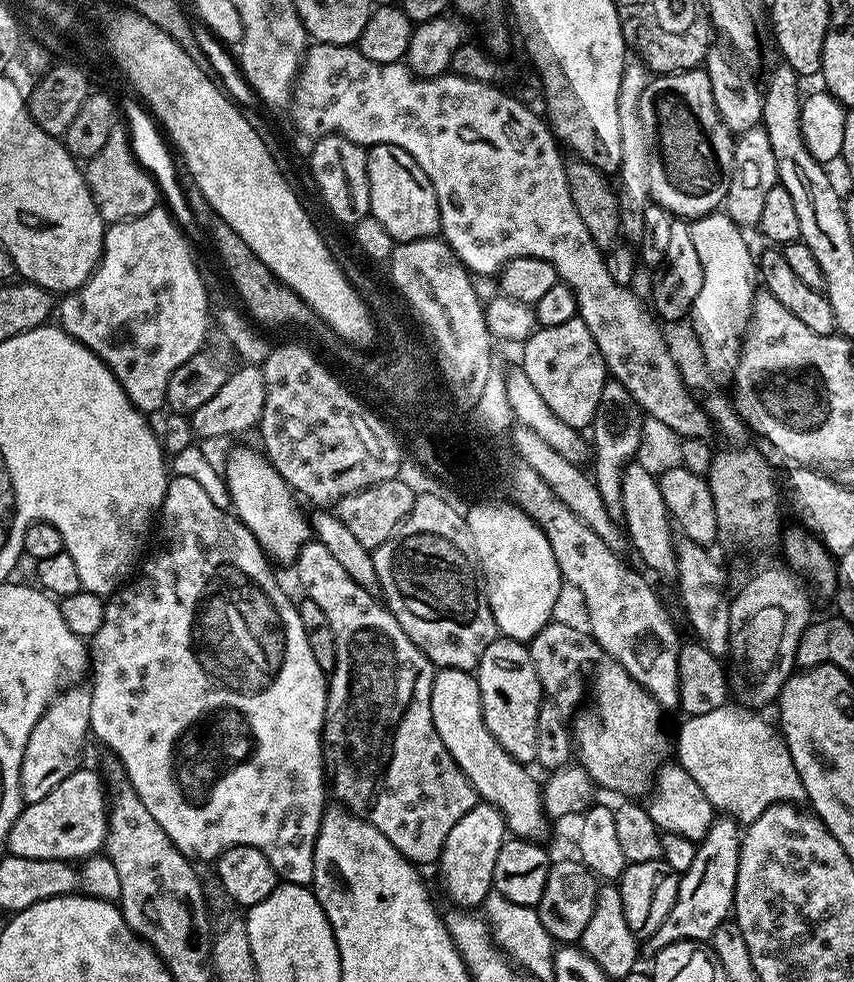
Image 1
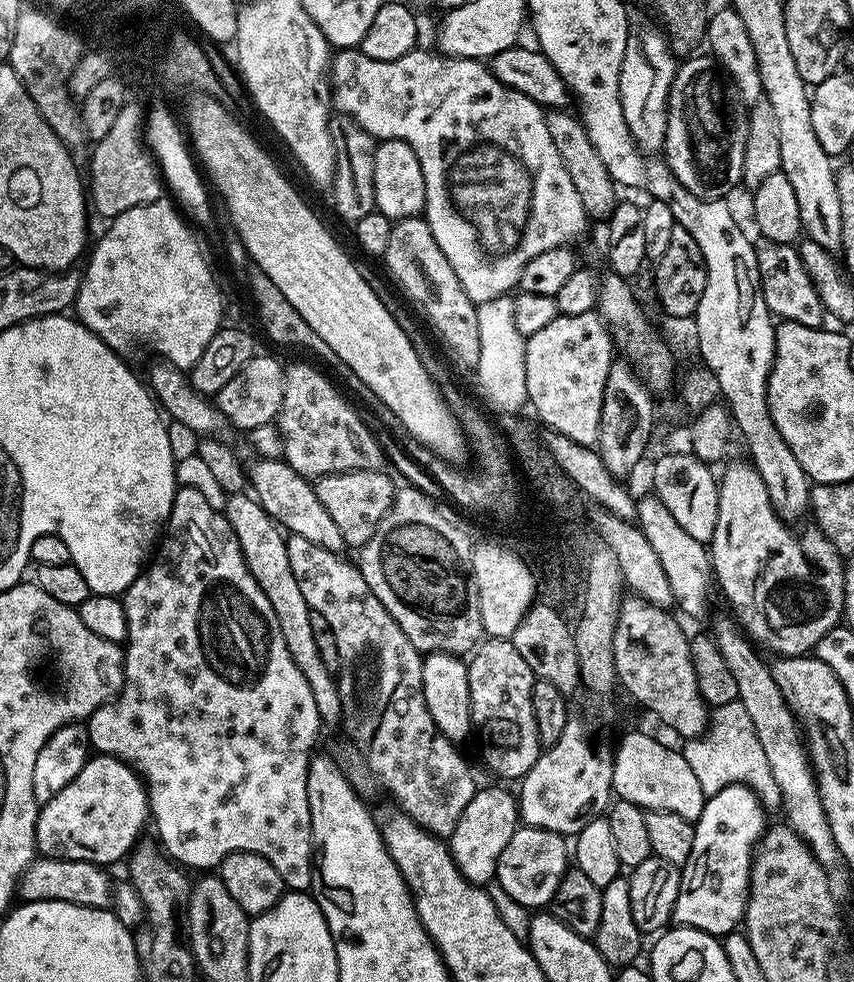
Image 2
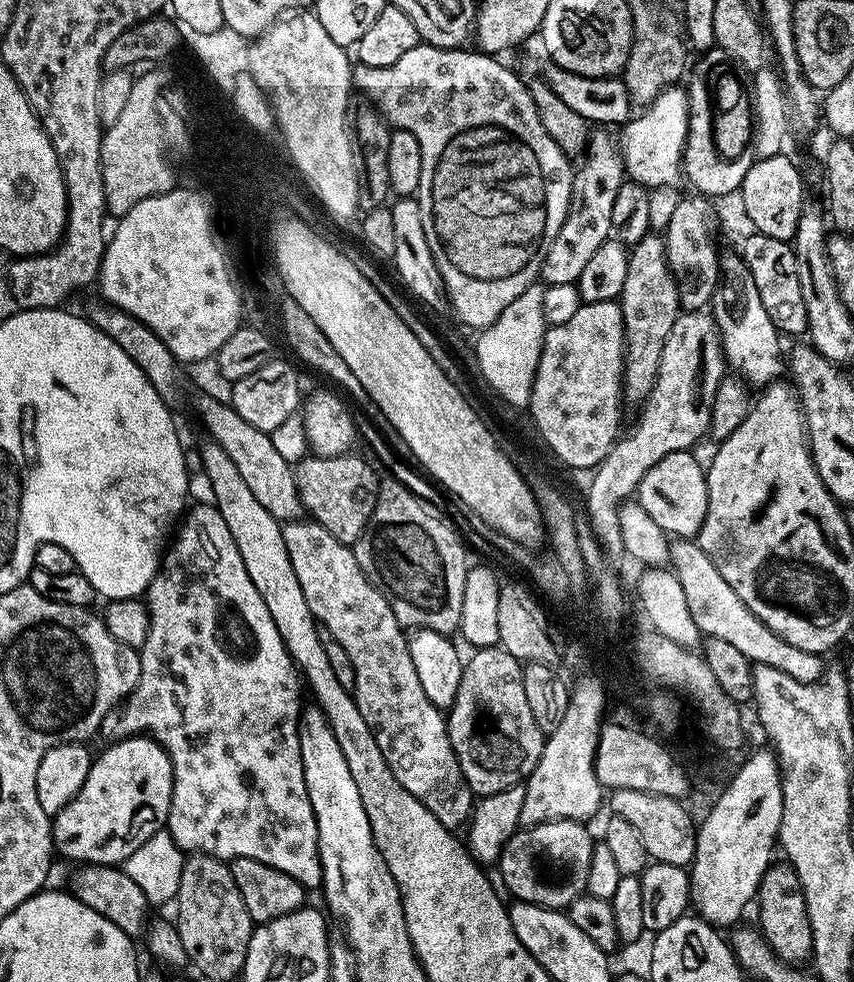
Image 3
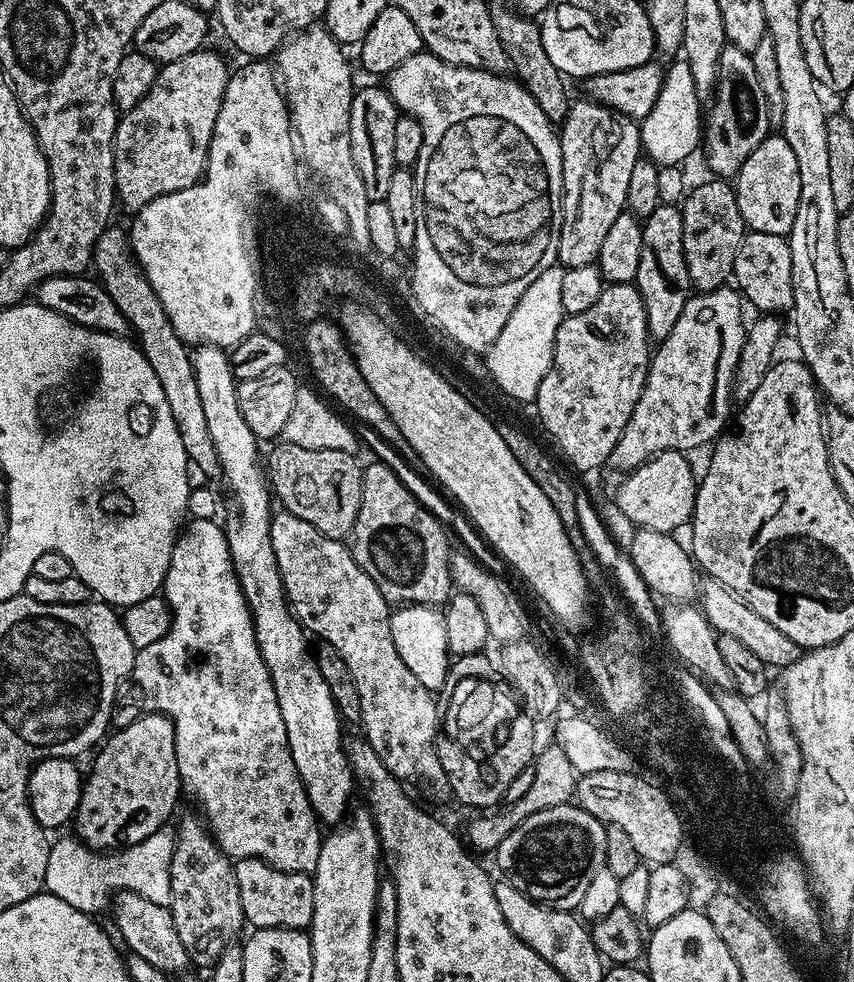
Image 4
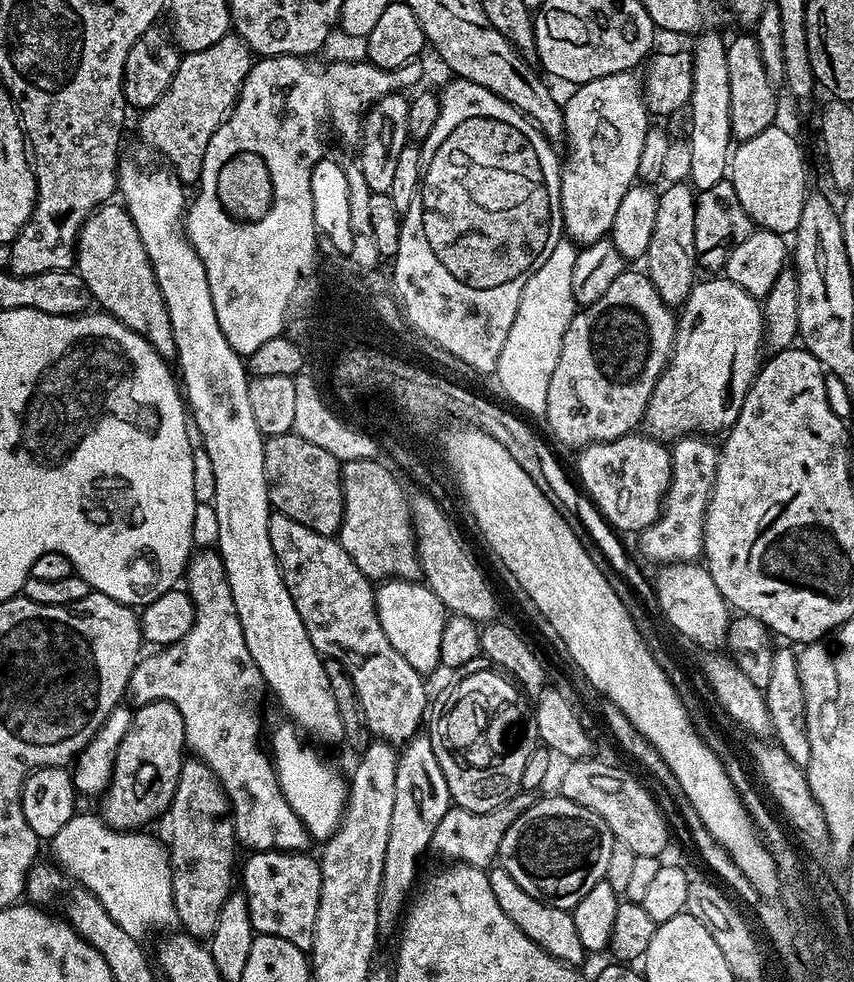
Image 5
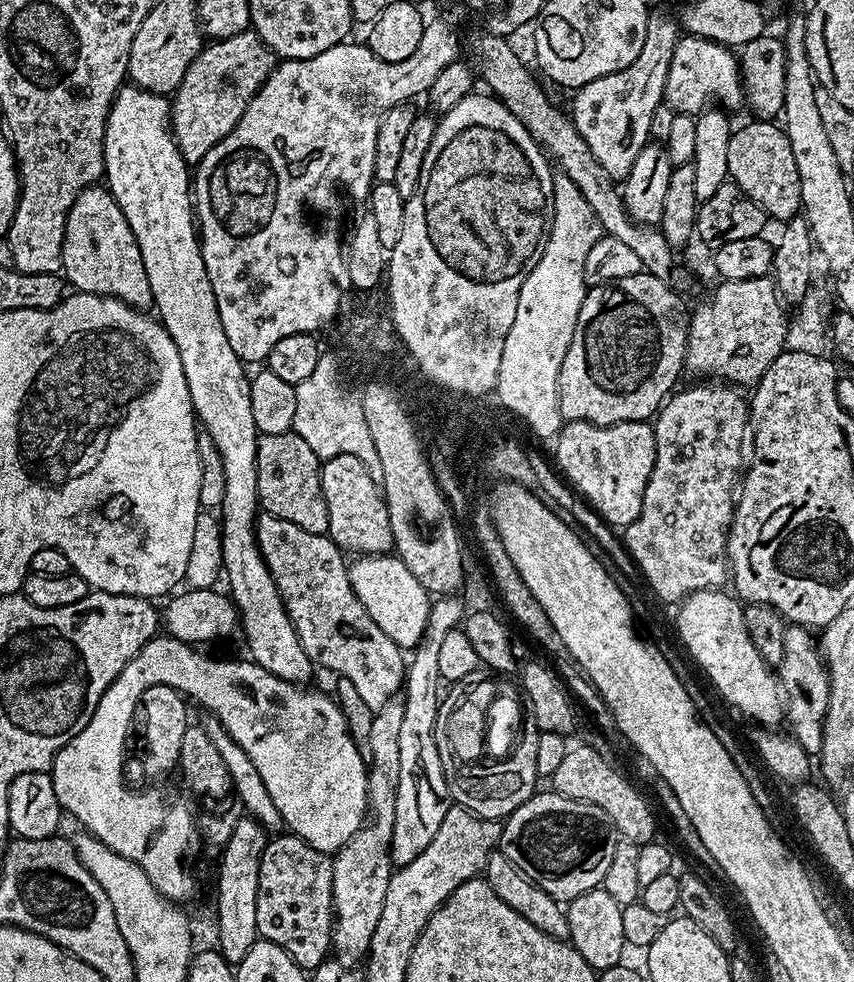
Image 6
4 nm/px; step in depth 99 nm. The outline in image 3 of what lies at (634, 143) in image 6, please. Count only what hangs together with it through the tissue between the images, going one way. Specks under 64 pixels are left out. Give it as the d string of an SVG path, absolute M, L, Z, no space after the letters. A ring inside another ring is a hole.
M593 131L579 157L580 165L575 165L572 173L572 201L562 222L562 230L558 230L544 259L538 264L538 276L545 285L575 284L583 268L590 263L592 255L598 251L598 246L605 244L613 235L611 215L614 213L614 200L619 187L626 181L626 173L617 137L608 132L611 131Z

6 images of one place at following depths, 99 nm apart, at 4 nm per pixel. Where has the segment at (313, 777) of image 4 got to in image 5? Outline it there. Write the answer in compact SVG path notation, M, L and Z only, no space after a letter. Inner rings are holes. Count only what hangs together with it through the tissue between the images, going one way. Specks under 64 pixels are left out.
M121 159L118 164L118 192L121 197L124 195L123 207L128 209L134 226L138 226L142 246L146 246L146 254L162 290L162 298L170 314L176 360L178 365L180 364L178 376L182 381L182 395L190 413L191 423L195 431L196 428L200 431L199 443L206 450L206 454L210 454L210 466L214 466L214 498L211 504L218 516L218 538L214 548L220 553L224 573L230 582L230 594L238 610L238 622L242 622L242 638L246 638L246 650L250 650L250 658L254 658L254 666L258 666L267 691L270 690L276 695L281 710L288 715L285 717L295 724L305 737L311 738L317 745L339 745L344 738L342 718L338 718L338 705L334 703L334 693L330 691L330 682L326 679L325 657L320 655L314 642L310 642L306 626L302 626L302 614L298 614L298 606L294 606L294 598L290 598L290 590L286 590L286 582L280 573L274 546L270 546L270 534L274 530L274 509L268 503L266 490L266 438L258 430L250 407L250 373L242 357L234 351L230 342L226 342L222 326L218 326L218 314L214 314L214 298L210 298L206 266L202 258L198 258L192 243L184 233L185 185L181 184L175 172L164 168L143 168L136 160Z

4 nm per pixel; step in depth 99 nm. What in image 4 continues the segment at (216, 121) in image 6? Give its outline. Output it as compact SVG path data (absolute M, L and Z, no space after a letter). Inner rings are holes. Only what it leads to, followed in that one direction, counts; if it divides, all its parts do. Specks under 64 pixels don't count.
M199 50L194 53L187 54L184 58L178 58L169 64L163 65L157 71L154 78L154 86L150 86L150 90L142 98L142 102L138 102L138 106L134 106L134 110L123 113L116 122L116 136L112 140L112 149L114 150L114 178L116 179L116 195L121 205L125 204L129 208L129 213L135 214L139 212L142 206L146 206L154 198L165 196L171 192L178 190L186 190L190 186L199 184L205 175L208 166L208 147L212 141L214 134L214 122L218 118L218 110L222 106L222 98L224 91L228 85L228 77L230 75L230 67L216 52L206 52L207 50Z

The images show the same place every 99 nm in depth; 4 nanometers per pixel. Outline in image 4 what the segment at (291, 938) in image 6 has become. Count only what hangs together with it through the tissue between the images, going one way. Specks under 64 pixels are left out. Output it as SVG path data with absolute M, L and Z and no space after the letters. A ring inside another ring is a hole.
M258 858L235 861L238 878L238 898L242 898L242 914L253 929L311 929L314 914L314 886L307 872L287 872L270 866Z

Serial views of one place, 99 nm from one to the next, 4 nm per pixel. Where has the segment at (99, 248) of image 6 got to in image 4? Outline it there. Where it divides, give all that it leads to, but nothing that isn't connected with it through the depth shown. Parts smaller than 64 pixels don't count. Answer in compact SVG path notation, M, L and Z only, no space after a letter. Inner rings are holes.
M115 226L105 228L96 243L94 272L128 320L129 329L134 334L136 331L135 339L144 351L146 362L150 362L154 374L158 374L158 382L162 382L170 414L174 414L174 426L178 426L178 438L182 438L188 459L201 467L206 478L219 477L220 459L218 450L214 448L214 438L210 438L210 429L206 426L206 414L202 410L202 397L198 394L198 382L192 365L192 352L189 345L178 338L166 310L162 310L162 302L158 302L158 294L154 294L144 271L132 255L130 236L125 229L123 232Z

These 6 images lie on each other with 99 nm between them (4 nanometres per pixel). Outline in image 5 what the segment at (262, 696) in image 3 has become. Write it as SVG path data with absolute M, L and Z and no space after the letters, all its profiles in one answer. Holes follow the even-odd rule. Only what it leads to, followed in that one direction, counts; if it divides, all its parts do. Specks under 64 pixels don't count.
M200 550L189 560L186 569L186 591L188 597L191 598L193 606L196 607L196 617L194 618L194 626L190 626L190 630L186 634L184 640L179 640L177 644L169 644L161 647L153 656L145 655L143 659L137 663L132 677L128 683L128 692L130 696L136 699L137 705L149 704L155 700L165 700L174 706L178 706L178 714L182 714L182 722L184 723L184 743L187 751L191 753L195 759L206 762L206 766L210 766L210 770L214 770L214 774L219 778L220 784L224 787L224 793L228 796L228 803L232 805L232 821L236 823L236 839L241 845L244 844L248 850L252 852L265 852L266 850L276 850L277 852L302 852L305 851L310 844L310 837L306 826L302 822L302 818L298 818L298 814L294 814L294 810L290 806L290 802L286 802L286 798L280 789L280 783L276 777L276 766L272 762L272 757L260 745L260 712L256 709L256 702L260 698L260 688L265 687L265 682L260 677L258 666L254 666L254 658L250 658L250 650L246 650L246 638L242 638L242 622L238 622L238 610L234 606L234 598L230 594L230 582L228 576L224 573L224 563L220 557L220 553L215 550Z

